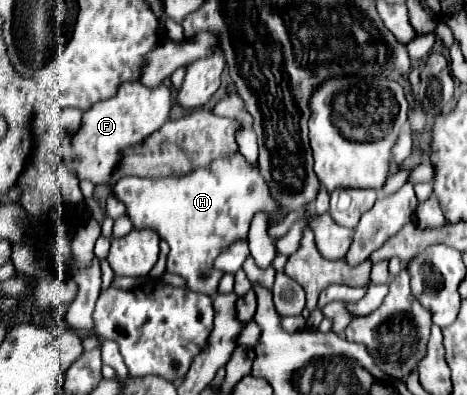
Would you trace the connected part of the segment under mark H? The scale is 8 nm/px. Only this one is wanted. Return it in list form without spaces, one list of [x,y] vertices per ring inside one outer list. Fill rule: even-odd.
[[[235,152],[227,158],[217,158],[207,166],[199,166],[189,174],[183,176],[163,176],[163,178],[123,178],[117,186],[113,186],[113,194],[125,204],[127,216],[137,220],[139,218],[139,228],[149,228],[155,230],[163,240],[169,244],[169,258],[167,258],[167,272],[179,274],[191,290],[197,290],[201,294],[213,296],[217,294],[217,284],[223,276],[221,270],[213,270],[211,264],[213,260],[227,250],[231,244],[237,240],[247,240],[251,220],[258,212],[263,212],[267,216],[267,224],[275,226],[285,220],[285,212],[279,206],[279,202],[271,196],[271,190],[263,176],[259,173],[259,164],[251,164],[245,160],[243,154]],[[201,272],[209,272],[209,276],[203,280]]]

